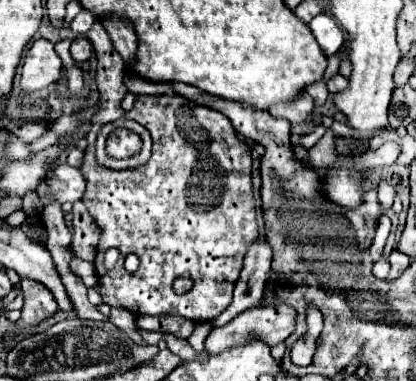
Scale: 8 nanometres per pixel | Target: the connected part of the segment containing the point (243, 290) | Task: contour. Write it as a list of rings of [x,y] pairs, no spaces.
[[[256,242],[246,252],[244,268],[242,268],[242,274],[240,274],[236,288],[234,288],[234,300],[226,308],[224,314],[220,314],[218,318],[212,320],[214,328],[228,324],[244,310],[260,304],[262,294],[264,294],[264,286],[266,286],[266,280],[270,274],[270,262],[272,262],[272,250],[264,242]]]

